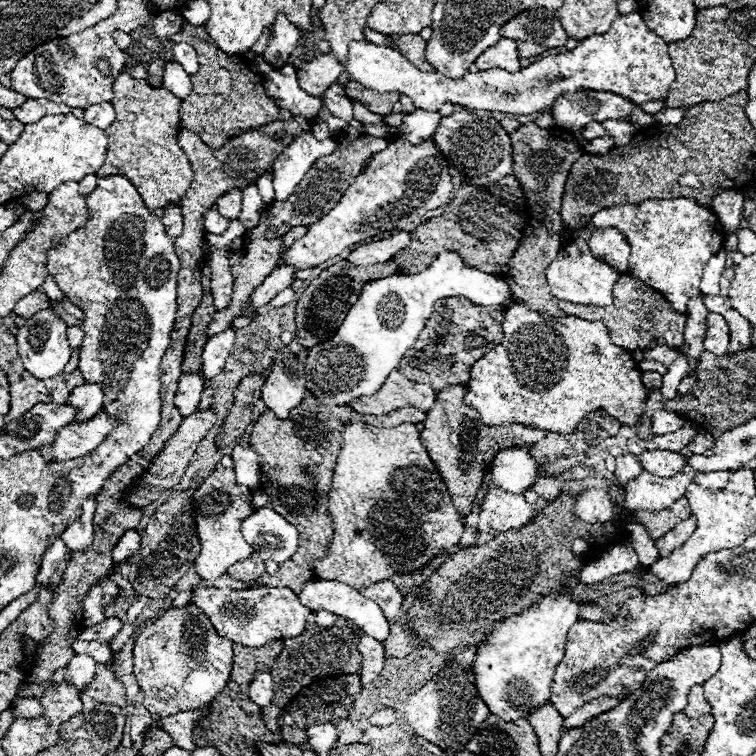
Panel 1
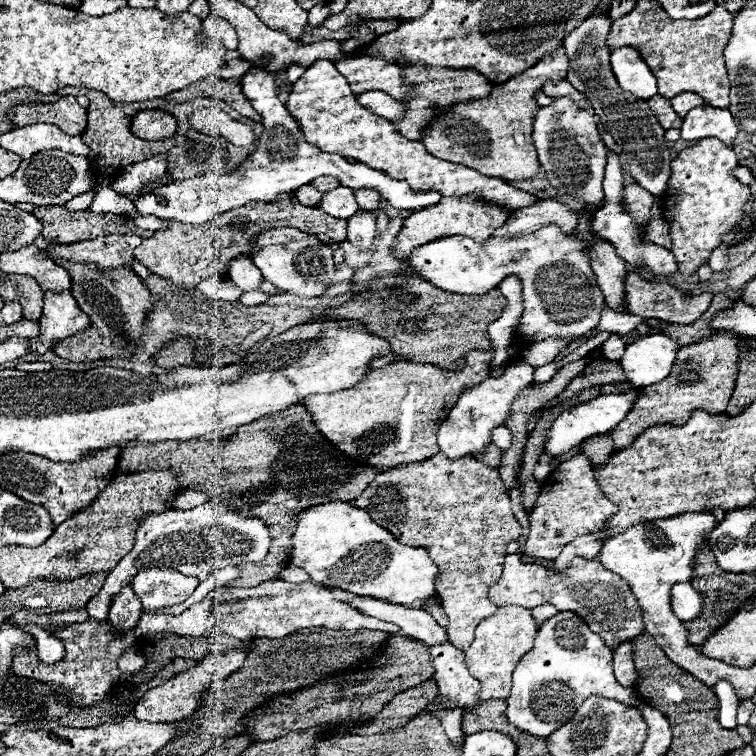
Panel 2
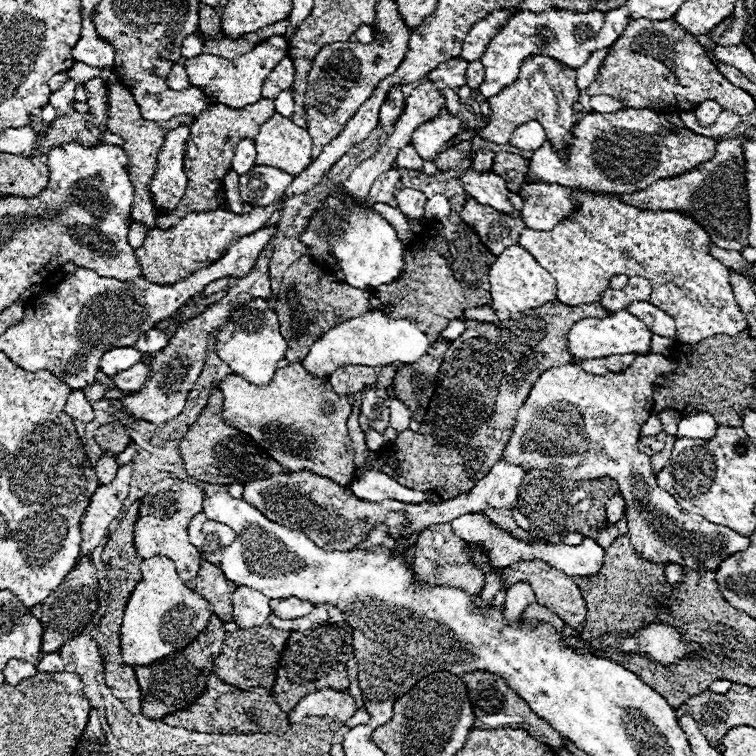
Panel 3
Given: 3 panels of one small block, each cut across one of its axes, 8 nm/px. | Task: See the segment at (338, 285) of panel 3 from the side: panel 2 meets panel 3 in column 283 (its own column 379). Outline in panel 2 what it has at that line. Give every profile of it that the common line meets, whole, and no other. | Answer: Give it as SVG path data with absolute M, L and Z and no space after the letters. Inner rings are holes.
M380 276L372 284L368 292L356 294L352 300L342 304L340 308L328 310L322 320L344 320L344 318L356 318L362 320L368 330L376 336L388 338L392 352L402 354L404 360L410 362L432 362L444 368L458 368L466 352L478 348L478 350L490 350L486 328L500 318L502 310L506 306L506 298L500 294L498 288L482 294L482 296L464 296L454 292L444 292L426 282L420 276ZM432 310L432 314L424 320L418 334L406 334L400 328L402 318L410 316L422 316L422 312Z

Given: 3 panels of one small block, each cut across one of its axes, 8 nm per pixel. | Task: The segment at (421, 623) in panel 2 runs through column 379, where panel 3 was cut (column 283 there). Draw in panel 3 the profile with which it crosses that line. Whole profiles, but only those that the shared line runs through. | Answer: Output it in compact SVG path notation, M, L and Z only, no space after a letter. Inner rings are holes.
M298 598L280 600L280 602L274 606L274 614L280 616L280 618L286 618L286 620L302 618L302 616L310 614L312 610L314 610L314 604L312 604L312 602L308 602L308 600L298 600Z

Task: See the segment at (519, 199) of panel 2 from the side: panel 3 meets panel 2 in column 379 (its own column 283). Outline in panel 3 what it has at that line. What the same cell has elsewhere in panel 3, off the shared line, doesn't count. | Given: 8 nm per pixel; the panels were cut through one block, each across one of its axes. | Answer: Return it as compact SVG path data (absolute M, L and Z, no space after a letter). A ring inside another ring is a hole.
M274 114L260 126L254 144L256 164L260 166L278 166L298 176L312 162L312 138L308 130L282 114Z

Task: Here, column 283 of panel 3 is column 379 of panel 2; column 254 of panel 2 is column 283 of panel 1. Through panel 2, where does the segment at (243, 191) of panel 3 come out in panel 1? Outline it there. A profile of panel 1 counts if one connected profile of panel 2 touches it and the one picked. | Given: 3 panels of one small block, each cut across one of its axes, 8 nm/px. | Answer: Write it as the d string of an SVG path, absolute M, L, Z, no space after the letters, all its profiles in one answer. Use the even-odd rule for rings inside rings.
M286 64L280 70L272 70L264 78L266 94L282 106L282 110L288 110L292 116L302 116L306 120L312 120L318 116L320 110L320 98L314 98L306 94L298 80L296 80L296 68ZM310 130L294 136L294 140L286 146L286 150L282 150L282 154L278 154L272 166L274 200L286 200L300 184L306 170L310 170L318 158L332 154L337 145L331 138L318 141Z

